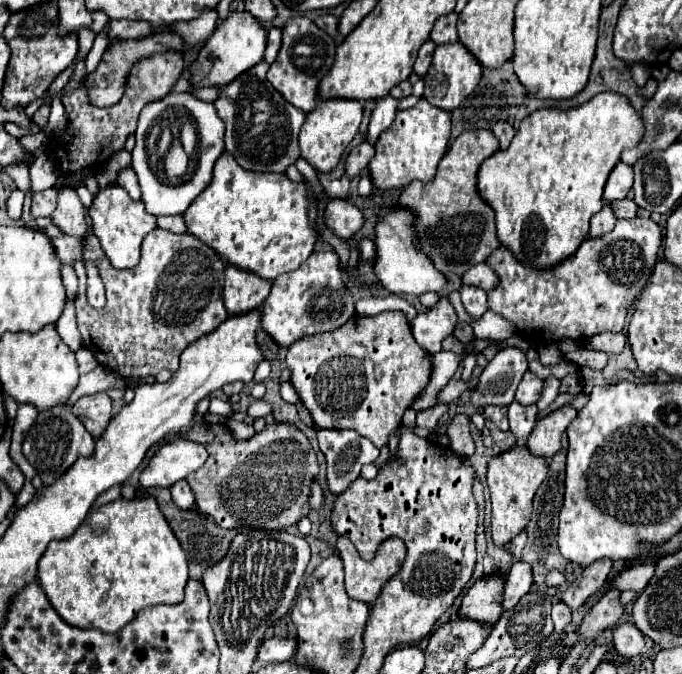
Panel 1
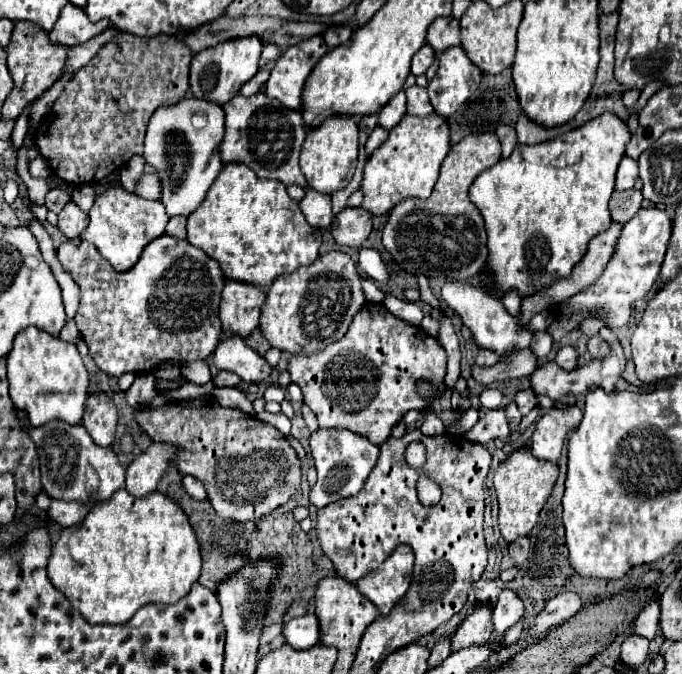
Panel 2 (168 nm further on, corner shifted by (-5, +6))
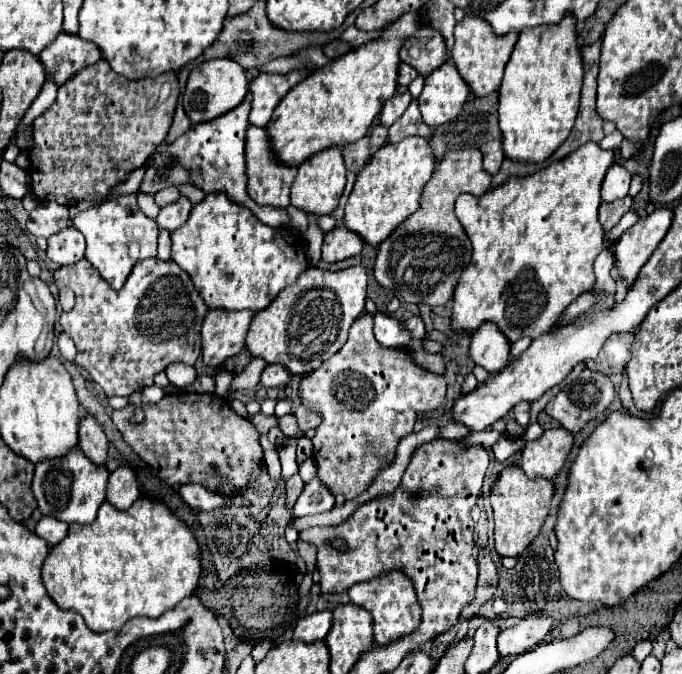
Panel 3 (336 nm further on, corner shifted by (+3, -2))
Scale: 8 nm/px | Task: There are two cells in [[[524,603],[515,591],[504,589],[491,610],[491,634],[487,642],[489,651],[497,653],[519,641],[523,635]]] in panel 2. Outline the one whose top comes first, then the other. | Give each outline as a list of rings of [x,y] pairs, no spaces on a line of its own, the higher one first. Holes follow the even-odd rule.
[[[504,589],[491,610],[491,634],[487,642],[489,651],[497,653],[505,643],[506,631],[524,619],[524,603],[515,591]]]
[[[519,620],[516,625],[506,631],[505,634],[505,643],[502,644],[501,649],[508,648],[510,645],[514,645],[519,641],[519,638],[523,635],[523,629],[525,628],[526,620]]]

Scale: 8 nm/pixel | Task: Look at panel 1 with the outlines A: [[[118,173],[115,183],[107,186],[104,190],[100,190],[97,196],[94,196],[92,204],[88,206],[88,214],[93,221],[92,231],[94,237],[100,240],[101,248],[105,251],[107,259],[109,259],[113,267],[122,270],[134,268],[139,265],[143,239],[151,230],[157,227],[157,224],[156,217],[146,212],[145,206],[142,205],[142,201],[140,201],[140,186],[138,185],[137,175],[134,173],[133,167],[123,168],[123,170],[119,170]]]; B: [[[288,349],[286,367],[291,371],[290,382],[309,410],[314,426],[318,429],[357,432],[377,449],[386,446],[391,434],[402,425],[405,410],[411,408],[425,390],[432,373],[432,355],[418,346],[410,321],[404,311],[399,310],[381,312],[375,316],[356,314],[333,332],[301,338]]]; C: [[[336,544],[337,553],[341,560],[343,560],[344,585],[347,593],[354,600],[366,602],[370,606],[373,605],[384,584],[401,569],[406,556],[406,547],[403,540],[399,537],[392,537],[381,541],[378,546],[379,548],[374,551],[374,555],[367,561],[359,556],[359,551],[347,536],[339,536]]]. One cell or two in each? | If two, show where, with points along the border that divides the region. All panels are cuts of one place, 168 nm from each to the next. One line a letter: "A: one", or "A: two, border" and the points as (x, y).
A: two, border (115, 183), (131, 198), (139, 201)
B: one
C: one

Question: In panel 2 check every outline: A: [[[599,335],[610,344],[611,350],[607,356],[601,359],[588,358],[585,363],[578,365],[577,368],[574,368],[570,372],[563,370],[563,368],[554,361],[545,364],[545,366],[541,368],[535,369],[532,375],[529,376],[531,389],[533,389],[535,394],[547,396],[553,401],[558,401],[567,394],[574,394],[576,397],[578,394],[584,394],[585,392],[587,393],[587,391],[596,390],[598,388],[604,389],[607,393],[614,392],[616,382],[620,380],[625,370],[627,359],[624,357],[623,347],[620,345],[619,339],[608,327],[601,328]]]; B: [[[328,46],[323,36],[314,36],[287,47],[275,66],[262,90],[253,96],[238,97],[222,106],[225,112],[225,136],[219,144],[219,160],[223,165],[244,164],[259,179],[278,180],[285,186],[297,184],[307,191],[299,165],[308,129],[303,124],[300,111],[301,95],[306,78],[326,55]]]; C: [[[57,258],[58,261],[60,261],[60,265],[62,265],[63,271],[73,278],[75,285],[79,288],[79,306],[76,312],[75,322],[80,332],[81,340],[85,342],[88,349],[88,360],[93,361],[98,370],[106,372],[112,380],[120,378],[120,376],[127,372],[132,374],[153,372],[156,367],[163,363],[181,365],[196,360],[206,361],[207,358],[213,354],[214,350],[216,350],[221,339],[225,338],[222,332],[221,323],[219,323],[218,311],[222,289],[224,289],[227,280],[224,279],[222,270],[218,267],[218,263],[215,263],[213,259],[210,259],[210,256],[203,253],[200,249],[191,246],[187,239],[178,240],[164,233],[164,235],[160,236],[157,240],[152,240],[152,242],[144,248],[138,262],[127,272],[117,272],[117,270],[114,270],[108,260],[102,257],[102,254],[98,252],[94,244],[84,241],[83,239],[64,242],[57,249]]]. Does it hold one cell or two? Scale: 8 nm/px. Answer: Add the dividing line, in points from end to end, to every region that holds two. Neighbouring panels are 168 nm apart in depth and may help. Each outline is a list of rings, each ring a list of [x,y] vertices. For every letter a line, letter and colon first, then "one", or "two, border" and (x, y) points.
A: one
B: two, border (262, 89), (269, 97), (275, 99), (283, 107), (290, 110), (299, 110)
C: one

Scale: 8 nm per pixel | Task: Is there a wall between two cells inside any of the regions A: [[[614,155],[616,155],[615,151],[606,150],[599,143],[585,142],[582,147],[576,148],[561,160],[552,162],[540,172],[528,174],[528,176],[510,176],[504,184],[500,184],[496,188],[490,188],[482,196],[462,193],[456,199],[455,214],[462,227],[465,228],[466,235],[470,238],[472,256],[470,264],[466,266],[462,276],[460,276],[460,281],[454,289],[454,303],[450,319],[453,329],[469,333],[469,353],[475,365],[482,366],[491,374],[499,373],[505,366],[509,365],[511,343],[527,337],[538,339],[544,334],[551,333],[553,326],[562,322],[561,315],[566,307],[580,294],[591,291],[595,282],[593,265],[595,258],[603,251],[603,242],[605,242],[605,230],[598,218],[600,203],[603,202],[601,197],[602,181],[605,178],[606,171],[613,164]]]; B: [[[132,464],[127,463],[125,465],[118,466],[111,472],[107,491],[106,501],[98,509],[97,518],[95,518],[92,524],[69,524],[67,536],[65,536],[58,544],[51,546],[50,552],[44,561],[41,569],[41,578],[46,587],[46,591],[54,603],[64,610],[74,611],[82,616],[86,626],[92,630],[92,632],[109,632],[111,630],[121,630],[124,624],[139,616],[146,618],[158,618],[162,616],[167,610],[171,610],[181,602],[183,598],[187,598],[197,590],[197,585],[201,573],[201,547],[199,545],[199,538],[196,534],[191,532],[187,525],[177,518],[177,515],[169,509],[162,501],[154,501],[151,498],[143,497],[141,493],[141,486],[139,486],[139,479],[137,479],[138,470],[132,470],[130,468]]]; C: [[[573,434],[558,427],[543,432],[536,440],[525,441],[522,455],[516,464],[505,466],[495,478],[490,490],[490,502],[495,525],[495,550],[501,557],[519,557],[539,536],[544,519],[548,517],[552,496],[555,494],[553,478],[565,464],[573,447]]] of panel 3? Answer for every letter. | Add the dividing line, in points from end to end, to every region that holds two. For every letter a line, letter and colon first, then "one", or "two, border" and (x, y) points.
A: two, border (468, 332), (475, 329), (482, 322), (490, 320), (496, 324), (510, 343)
B: two, border (141, 496), (127, 508), (122, 509), (106, 501)
C: two, border (517, 463), (531, 478), (542, 476), (552, 480)

